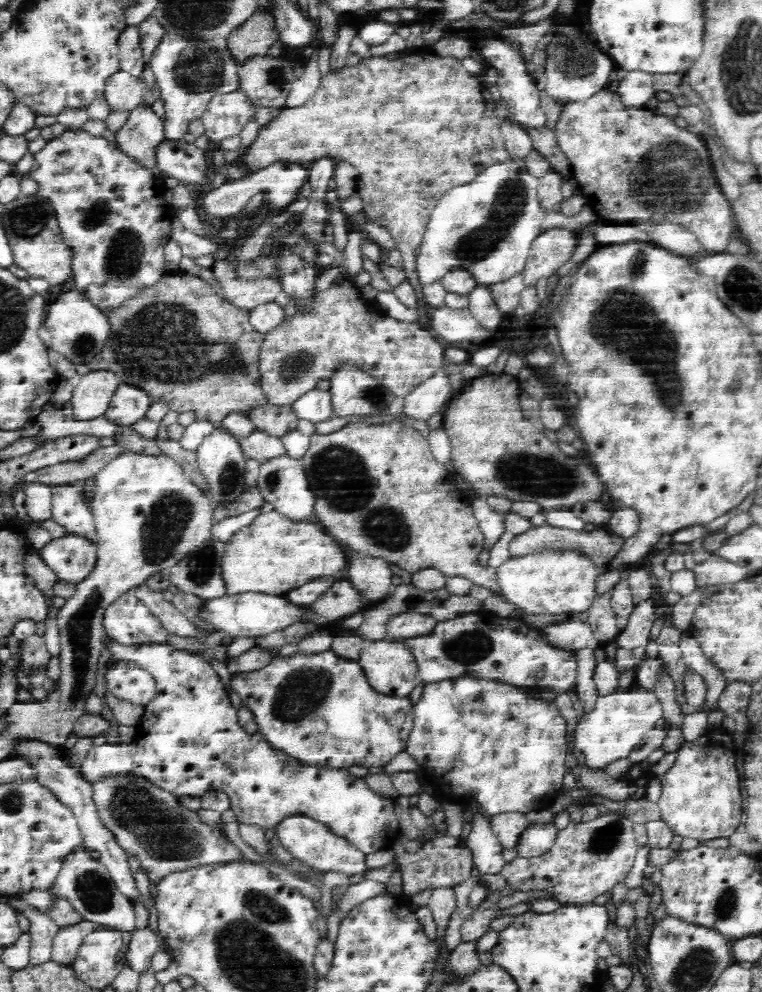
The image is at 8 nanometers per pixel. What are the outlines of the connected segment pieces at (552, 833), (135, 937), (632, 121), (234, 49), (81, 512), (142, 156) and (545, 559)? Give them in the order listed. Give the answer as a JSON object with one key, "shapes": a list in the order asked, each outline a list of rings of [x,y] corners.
{"shapes":[[[[553,822],[548,824],[537,823],[529,825],[522,832],[520,842],[516,846],[518,857],[539,857],[546,854],[556,842],[558,829]]],[[[150,924],[146,928],[134,929],[128,945],[127,964],[139,974],[140,971],[151,967],[152,956],[158,950],[158,936]]],[[[600,89],[582,103],[564,105],[555,126],[558,146],[572,167],[572,176],[580,185],[586,203],[598,215],[598,220],[618,225],[648,222],[654,216],[654,226],[664,222],[678,224],[696,235],[704,250],[724,252],[734,228],[731,202],[716,180],[710,152],[700,134],[687,132],[674,119],[644,108],[628,108],[617,92]]],[[[258,8],[248,22],[231,32],[227,38],[227,49],[240,68],[254,56],[267,56],[268,49],[276,40],[279,40],[279,34],[274,17],[263,14]]],[[[62,485],[51,487],[52,489],[52,519],[56,524],[63,526],[67,533],[73,533],[81,536],[84,541],[92,543],[98,548],[99,539],[98,531],[96,531],[96,523],[91,505],[86,504],[81,494],[77,491],[78,485]]],[[[138,105],[115,134],[113,142],[120,152],[144,170],[149,170],[150,174],[160,174],[156,150],[165,141],[163,122],[150,105]]],[[[544,550],[526,556],[509,557],[506,562],[495,568],[496,584],[500,586],[502,592],[500,596],[505,602],[524,614],[550,614],[550,616],[564,612],[576,614],[588,610],[599,595],[596,592],[596,576],[599,573],[596,563],[577,550]]]]}

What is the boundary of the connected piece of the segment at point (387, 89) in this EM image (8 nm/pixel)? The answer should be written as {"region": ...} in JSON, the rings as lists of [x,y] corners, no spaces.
{"region":[[[413,50],[413,54],[405,52],[402,56],[394,58],[394,60],[388,60],[386,55],[381,57],[374,57],[362,60],[356,67],[348,68],[343,67],[338,72],[329,72],[326,75],[322,75],[320,80],[320,86],[318,90],[314,92],[314,96],[298,108],[286,108],[280,109],[280,112],[264,126],[260,125],[258,128],[258,134],[256,138],[252,140],[252,144],[246,148],[246,152],[239,156],[239,166],[246,172],[246,176],[254,174],[262,170],[262,168],[268,168],[272,164],[300,164],[308,166],[314,159],[319,159],[321,156],[330,155],[335,161],[348,161],[354,165],[354,168],[359,172],[359,179],[357,180],[357,191],[360,194],[363,202],[363,211],[372,219],[378,221],[378,224],[386,227],[392,238],[394,239],[396,248],[401,252],[404,259],[403,272],[406,274],[407,282],[410,283],[416,296],[418,296],[418,324],[420,328],[427,329],[430,326],[430,318],[428,316],[429,306],[424,301],[422,296],[422,285],[419,284],[419,277],[415,270],[415,262],[417,256],[414,253],[416,247],[419,246],[421,236],[425,229],[425,222],[428,220],[429,212],[433,207],[433,204],[449,189],[455,187],[456,184],[468,184],[468,180],[474,180],[476,175],[481,171],[480,168],[486,168],[491,164],[498,164],[510,161],[508,155],[504,150],[504,139],[501,135],[501,123],[493,116],[492,111],[486,107],[484,97],[482,97],[482,91],[484,87],[482,80],[476,75],[470,74],[464,66],[458,61],[458,59],[452,57],[444,57],[436,55],[429,50]]]}

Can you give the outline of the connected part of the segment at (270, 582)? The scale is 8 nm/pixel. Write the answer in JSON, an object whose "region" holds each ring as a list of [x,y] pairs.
{"region":[[[276,510],[259,514],[248,526],[240,528],[231,540],[226,542],[221,560],[222,576],[226,583],[226,594],[230,596],[243,592],[258,592],[272,596],[283,596],[288,591],[300,588],[318,578],[336,578],[345,576],[349,560],[340,543],[331,537],[317,521],[295,521],[292,517]]]}

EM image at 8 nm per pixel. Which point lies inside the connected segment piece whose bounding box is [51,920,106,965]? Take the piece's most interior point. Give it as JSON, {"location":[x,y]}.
{"location":[65,944]}

